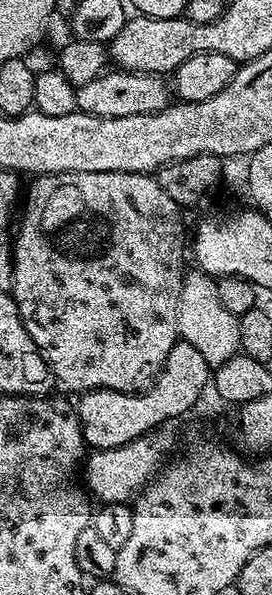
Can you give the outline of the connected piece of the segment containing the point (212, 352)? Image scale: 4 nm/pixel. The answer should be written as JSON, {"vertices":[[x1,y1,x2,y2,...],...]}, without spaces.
{"vertices":[[192,269,183,276,181,301,177,305,177,325,179,339,193,345,193,349,198,349,201,357,205,357,212,368,220,367,229,361,229,357,240,354,238,318,225,309,221,297,217,297,216,280,203,271]]}

